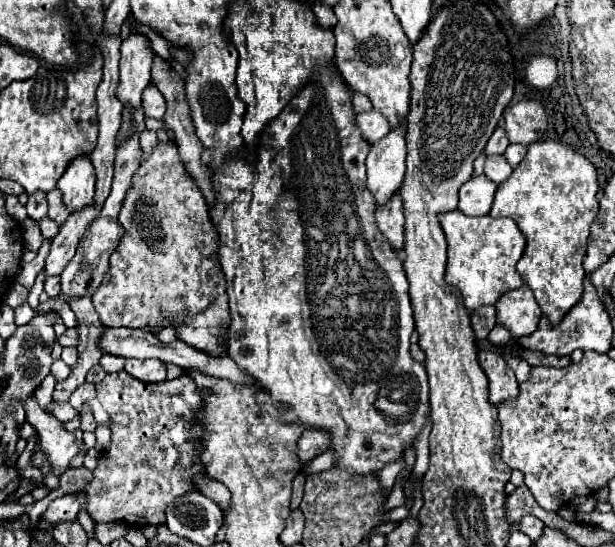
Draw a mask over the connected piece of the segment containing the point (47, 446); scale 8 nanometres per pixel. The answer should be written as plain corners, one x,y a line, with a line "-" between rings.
29,397
25,401
25,413
27,413
27,421
37,429
39,447
41,453
45,453
51,463
51,473
59,477
79,451
73,433
65,431
59,419
45,415
45,411
39,407
35,397

